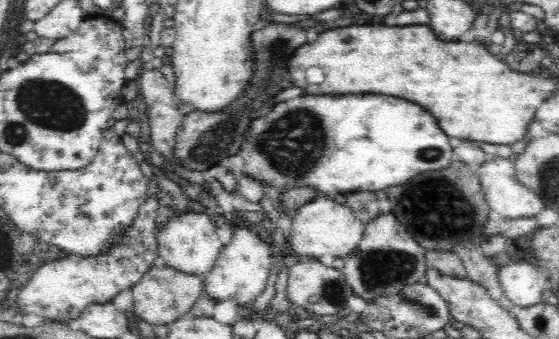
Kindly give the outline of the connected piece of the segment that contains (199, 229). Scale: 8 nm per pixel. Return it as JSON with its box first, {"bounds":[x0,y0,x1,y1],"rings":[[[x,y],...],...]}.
{"bounds":[158,211,224,276],"rings":[[[205,211],[175,216],[158,232],[158,256],[173,269],[196,276],[205,275],[214,268],[224,246],[217,236],[216,229],[217,220]]]}

